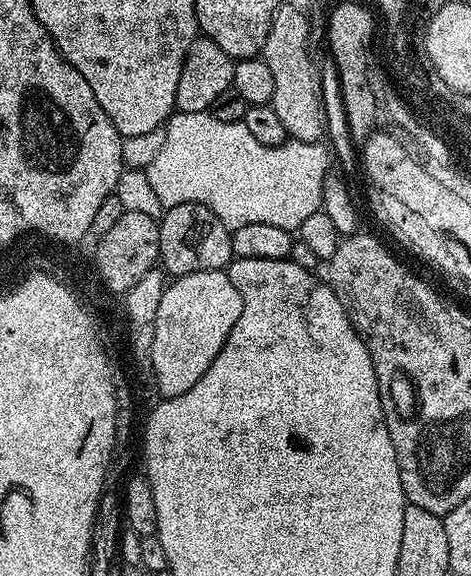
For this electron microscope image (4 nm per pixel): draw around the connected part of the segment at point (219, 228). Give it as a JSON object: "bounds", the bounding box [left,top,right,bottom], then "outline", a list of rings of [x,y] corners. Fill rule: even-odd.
{"bounds":[158,202,231,275],"outline":[[[192,202],[169,206],[164,209],[158,223],[159,262],[168,275],[222,270],[231,265],[231,230],[209,208]]]}

